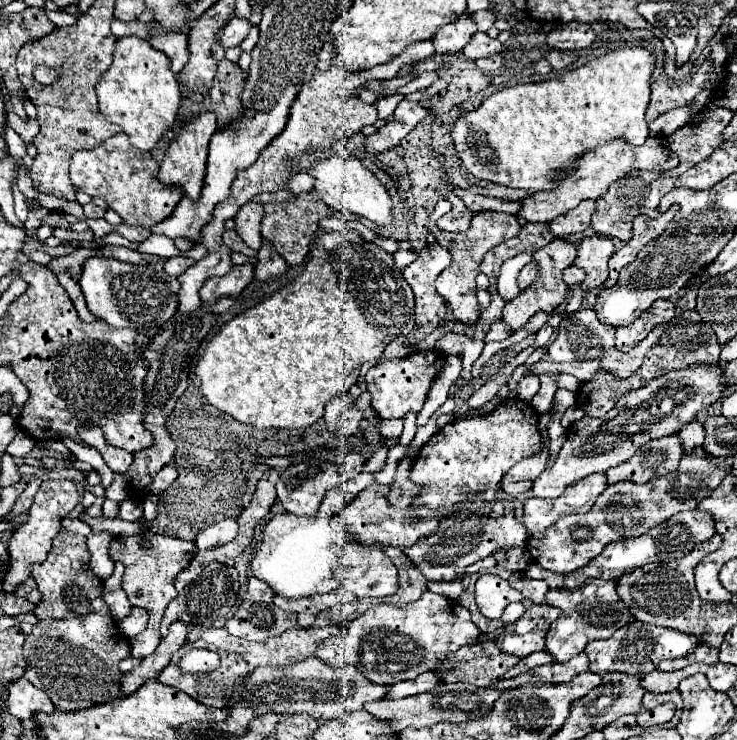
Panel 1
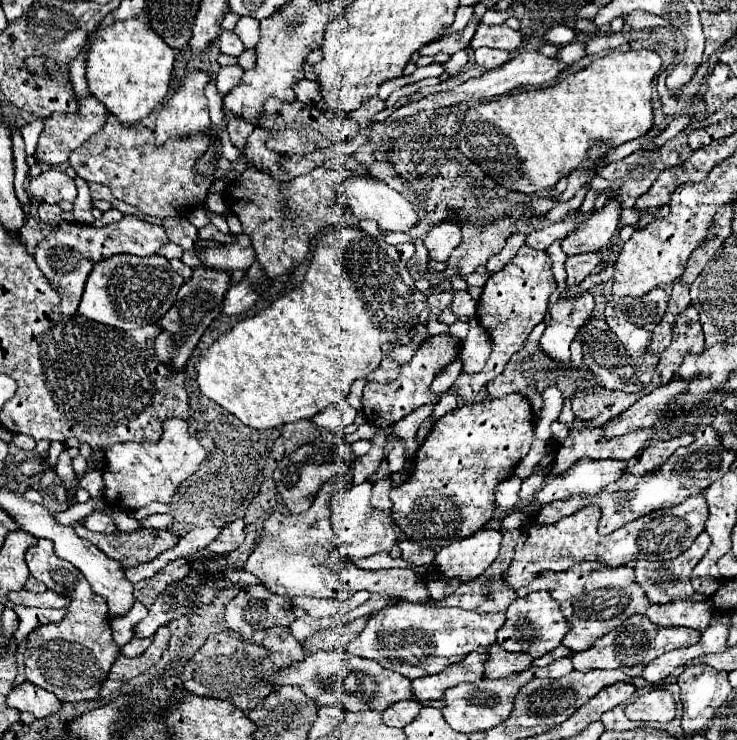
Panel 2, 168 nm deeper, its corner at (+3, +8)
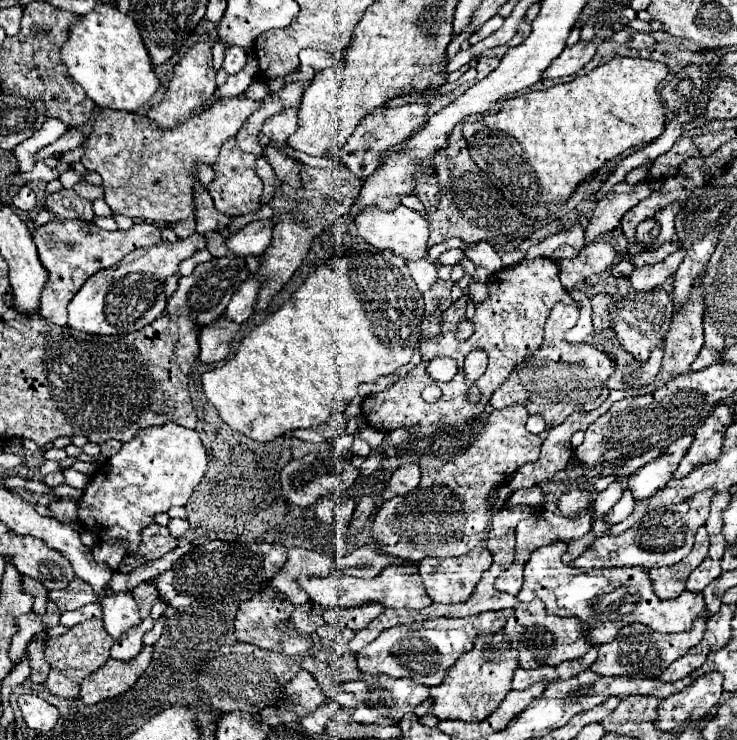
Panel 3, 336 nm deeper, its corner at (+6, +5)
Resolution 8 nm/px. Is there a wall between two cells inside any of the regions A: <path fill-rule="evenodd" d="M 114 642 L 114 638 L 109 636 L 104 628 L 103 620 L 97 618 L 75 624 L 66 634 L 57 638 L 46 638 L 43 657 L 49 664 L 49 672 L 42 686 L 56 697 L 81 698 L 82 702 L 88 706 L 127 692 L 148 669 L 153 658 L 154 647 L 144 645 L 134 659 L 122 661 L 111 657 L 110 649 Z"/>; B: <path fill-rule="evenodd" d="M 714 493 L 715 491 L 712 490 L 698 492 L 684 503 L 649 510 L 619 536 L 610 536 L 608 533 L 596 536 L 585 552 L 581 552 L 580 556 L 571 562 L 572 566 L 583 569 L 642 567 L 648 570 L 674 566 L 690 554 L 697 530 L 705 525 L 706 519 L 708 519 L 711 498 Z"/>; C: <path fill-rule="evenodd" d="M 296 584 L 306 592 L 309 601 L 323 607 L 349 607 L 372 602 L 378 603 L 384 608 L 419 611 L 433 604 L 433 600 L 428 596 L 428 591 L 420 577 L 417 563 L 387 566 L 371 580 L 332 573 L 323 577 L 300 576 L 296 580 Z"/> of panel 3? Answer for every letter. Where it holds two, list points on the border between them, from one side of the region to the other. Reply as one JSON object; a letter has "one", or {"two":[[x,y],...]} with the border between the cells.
{"A":{"two":[[111,657],[82,681],[79,688],[80,697]]},"B":"one","C":"one"}

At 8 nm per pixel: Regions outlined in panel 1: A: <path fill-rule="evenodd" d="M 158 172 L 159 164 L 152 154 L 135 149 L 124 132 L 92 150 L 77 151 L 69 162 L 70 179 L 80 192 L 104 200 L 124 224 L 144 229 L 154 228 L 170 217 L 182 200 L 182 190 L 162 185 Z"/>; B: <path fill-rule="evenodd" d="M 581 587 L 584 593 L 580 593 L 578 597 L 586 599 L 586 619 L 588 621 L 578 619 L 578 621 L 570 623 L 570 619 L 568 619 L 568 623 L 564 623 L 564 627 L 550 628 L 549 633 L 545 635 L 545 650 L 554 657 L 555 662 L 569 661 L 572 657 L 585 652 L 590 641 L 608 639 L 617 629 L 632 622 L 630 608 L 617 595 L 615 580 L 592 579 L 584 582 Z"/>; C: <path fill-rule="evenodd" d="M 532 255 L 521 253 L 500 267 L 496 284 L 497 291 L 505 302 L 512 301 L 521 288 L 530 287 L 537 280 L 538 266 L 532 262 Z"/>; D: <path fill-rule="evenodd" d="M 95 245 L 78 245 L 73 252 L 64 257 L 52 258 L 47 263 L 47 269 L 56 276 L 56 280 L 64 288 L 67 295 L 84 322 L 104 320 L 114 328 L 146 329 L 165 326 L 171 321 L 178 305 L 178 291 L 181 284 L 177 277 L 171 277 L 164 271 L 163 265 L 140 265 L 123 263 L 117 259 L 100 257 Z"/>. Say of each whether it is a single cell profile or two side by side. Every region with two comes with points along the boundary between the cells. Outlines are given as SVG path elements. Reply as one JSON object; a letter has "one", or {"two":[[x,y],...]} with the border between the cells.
{"A":"one","B":"one","C":{"two":[[531,262],[517,275],[516,280],[520,288]]},"D":{"two":[[98,256],[90,256],[82,263],[77,281],[86,307],[97,319]]}}

